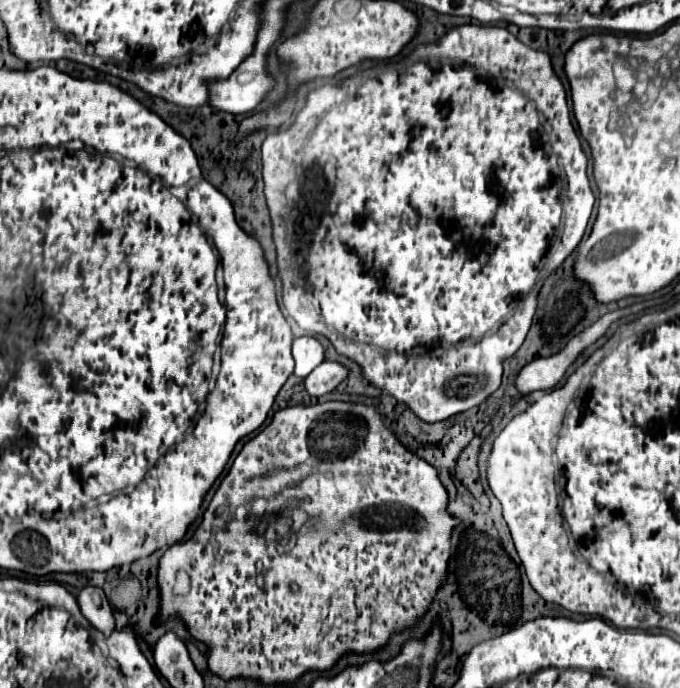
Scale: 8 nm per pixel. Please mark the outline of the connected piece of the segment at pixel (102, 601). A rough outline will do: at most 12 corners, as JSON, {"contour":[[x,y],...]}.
{"contour":[[101,588],[77,592],[81,614],[109,636],[113,608]]}

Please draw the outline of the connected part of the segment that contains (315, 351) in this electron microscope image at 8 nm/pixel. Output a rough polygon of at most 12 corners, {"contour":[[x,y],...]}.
{"contour":[[311,336],[293,340],[293,374],[309,376],[323,362],[323,346]]}

